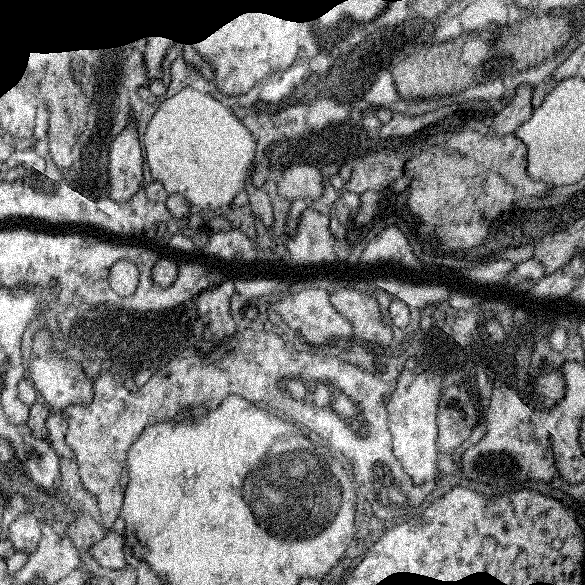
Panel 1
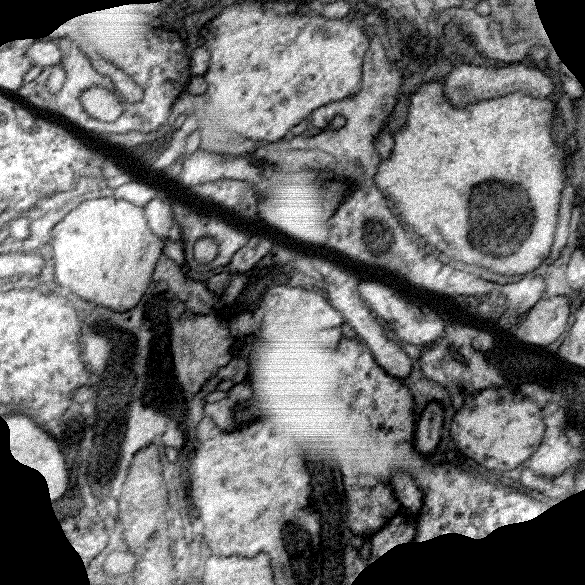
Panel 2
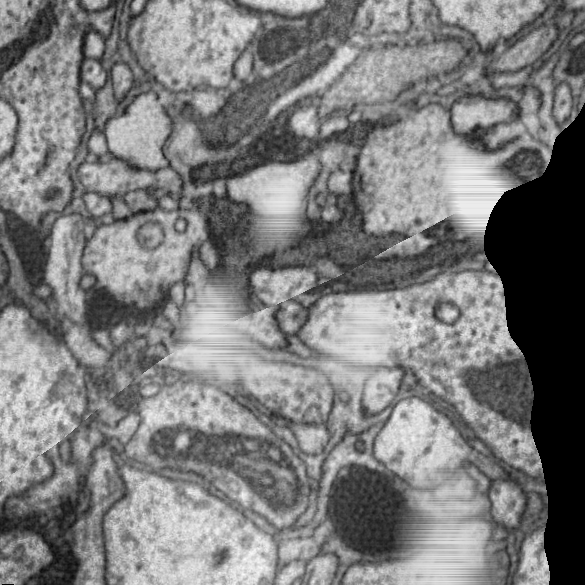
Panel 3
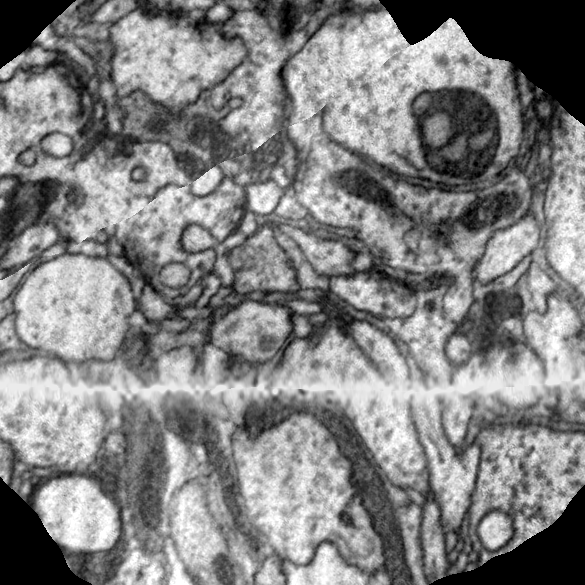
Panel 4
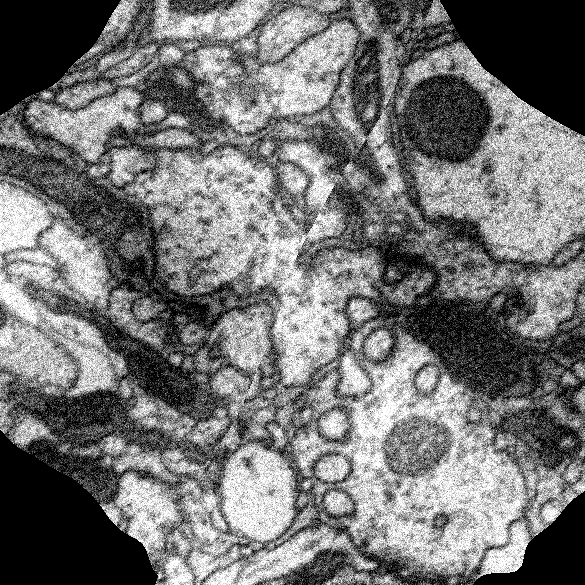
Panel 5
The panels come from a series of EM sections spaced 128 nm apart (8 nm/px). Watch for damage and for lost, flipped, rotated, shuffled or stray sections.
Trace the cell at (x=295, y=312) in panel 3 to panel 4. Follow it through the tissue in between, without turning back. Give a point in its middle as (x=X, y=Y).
(x=303, y=326)

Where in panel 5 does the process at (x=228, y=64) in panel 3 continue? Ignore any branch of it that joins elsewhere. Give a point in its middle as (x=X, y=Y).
(x=152, y=507)

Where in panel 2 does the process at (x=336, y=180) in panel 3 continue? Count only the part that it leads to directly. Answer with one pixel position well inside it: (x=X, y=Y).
(x=221, y=412)

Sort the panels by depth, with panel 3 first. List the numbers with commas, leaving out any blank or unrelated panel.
3, 2, 4, 1, 5

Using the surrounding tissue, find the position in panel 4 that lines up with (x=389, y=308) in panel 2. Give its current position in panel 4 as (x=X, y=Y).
(x=364, y=296)

